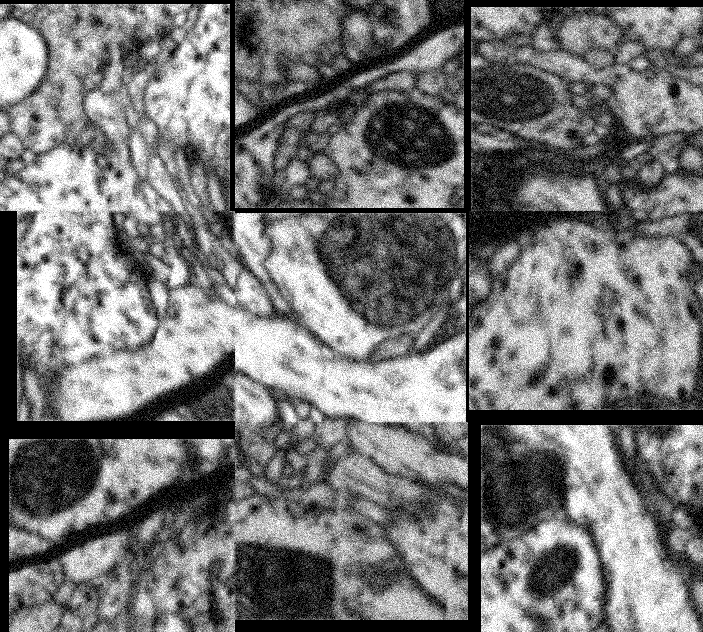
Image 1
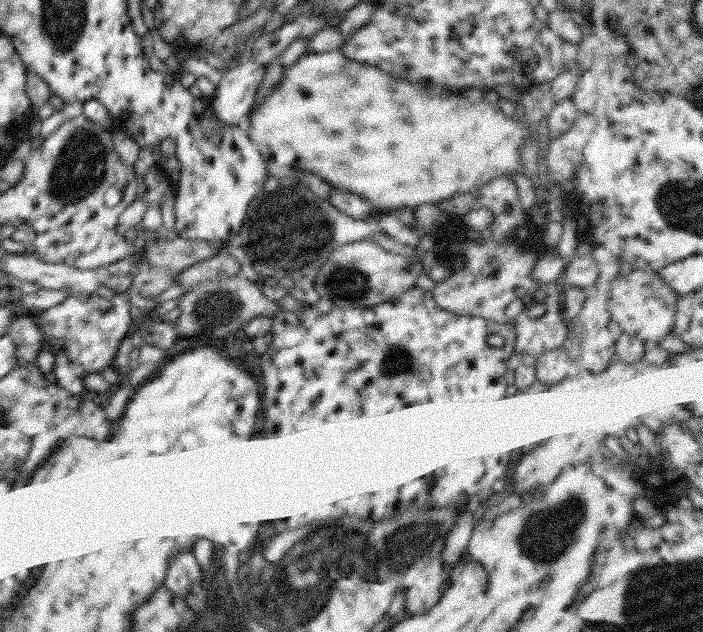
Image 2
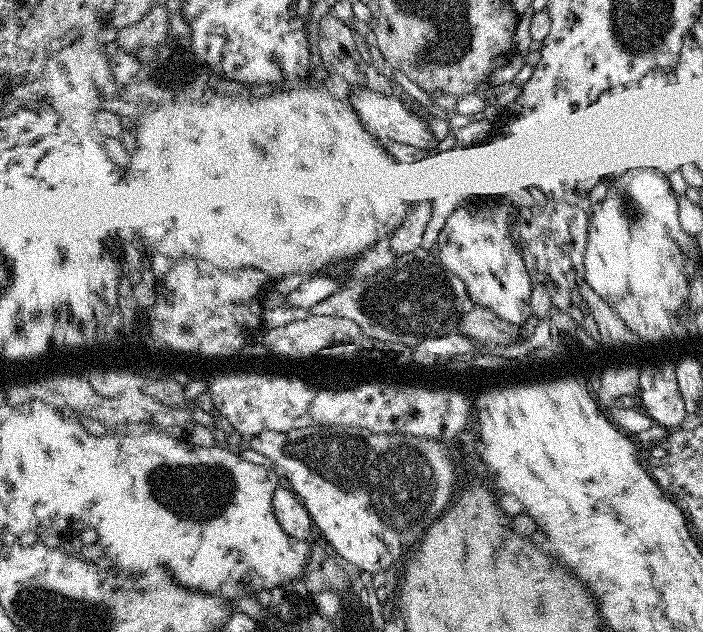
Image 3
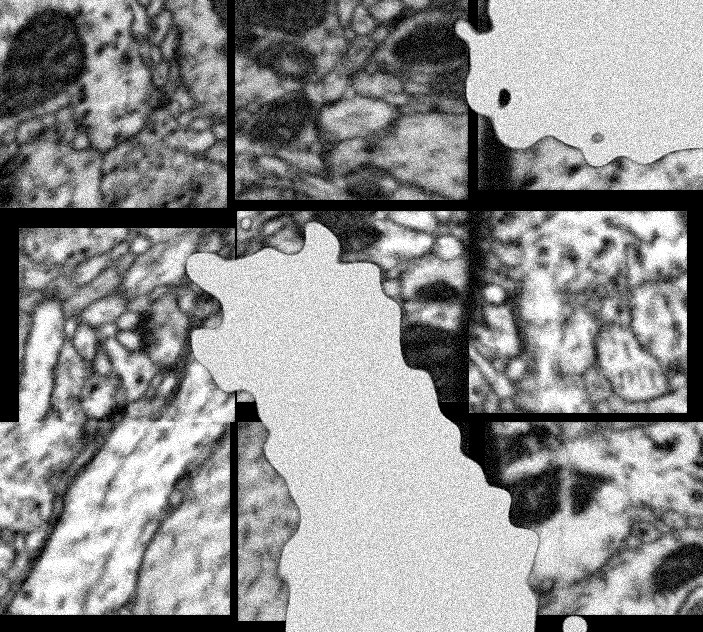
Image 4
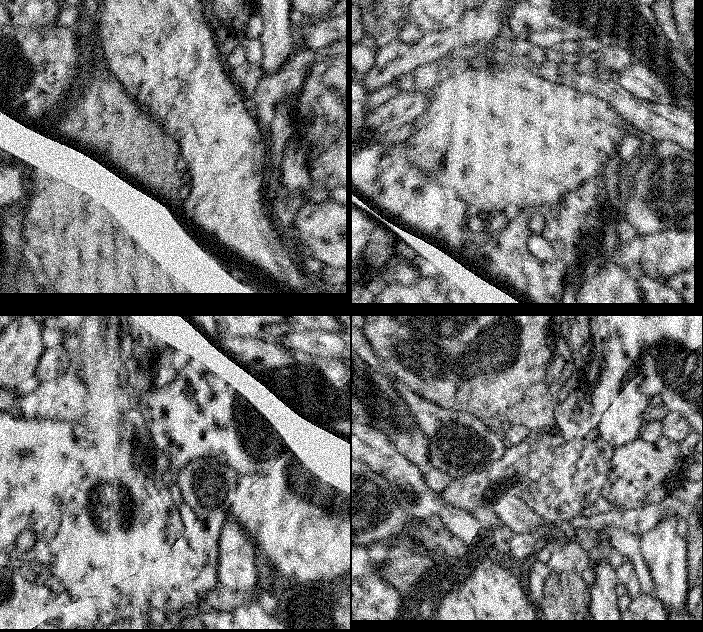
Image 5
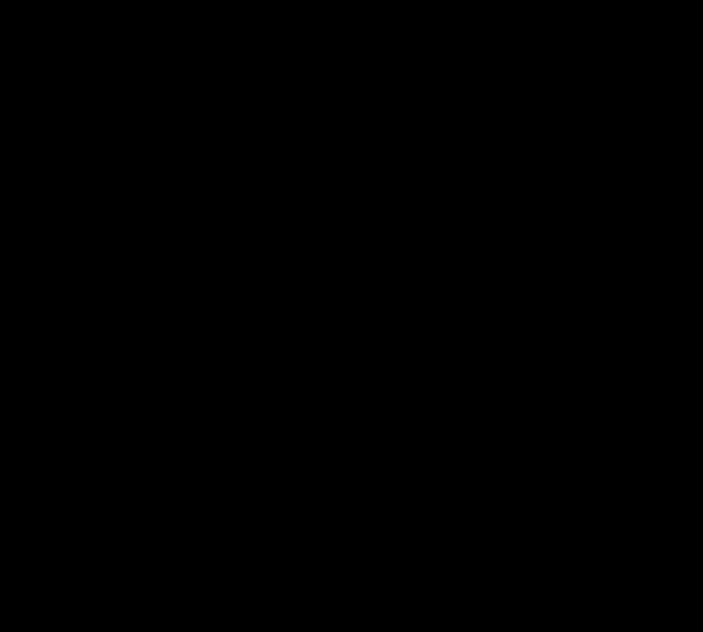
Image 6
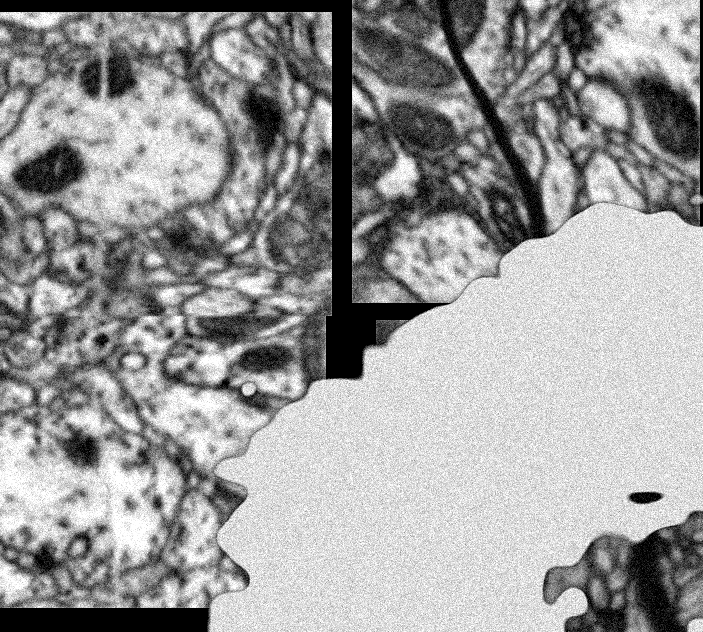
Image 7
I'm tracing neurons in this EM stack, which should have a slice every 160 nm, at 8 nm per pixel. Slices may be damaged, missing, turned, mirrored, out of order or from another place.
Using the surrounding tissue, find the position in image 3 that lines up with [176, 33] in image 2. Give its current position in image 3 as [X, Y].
[502, 63]

